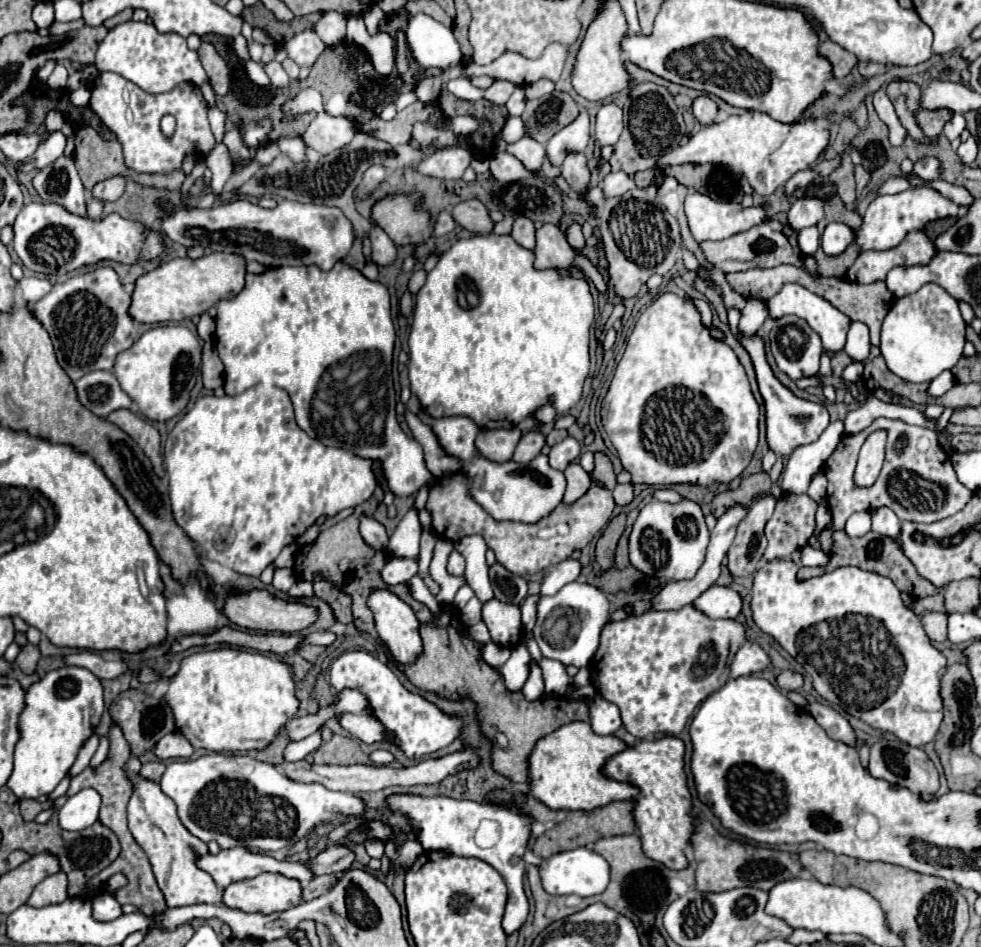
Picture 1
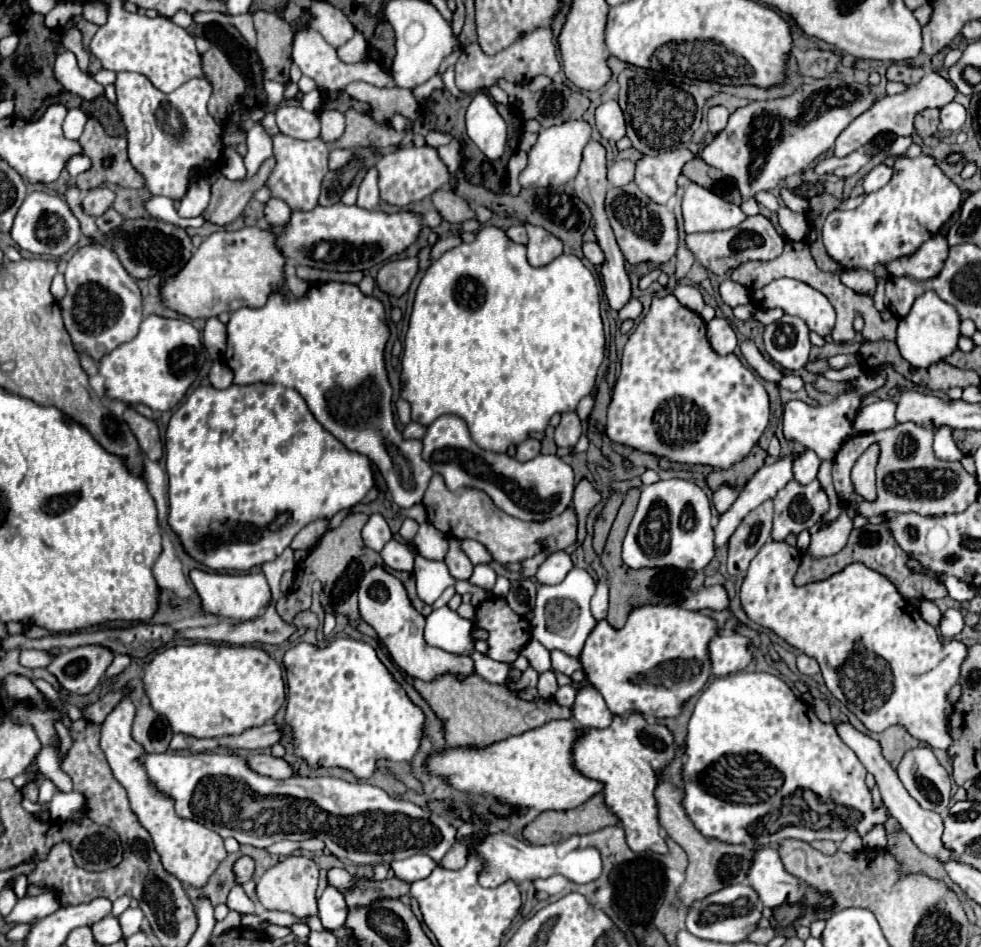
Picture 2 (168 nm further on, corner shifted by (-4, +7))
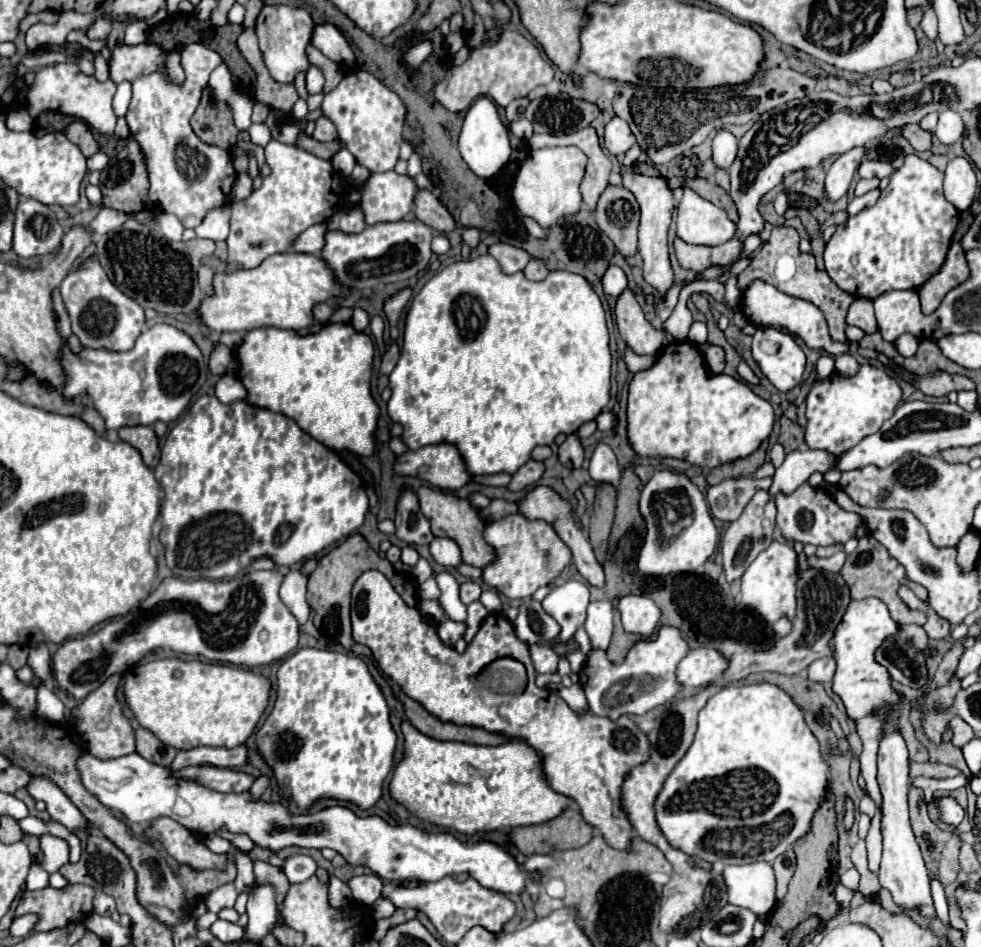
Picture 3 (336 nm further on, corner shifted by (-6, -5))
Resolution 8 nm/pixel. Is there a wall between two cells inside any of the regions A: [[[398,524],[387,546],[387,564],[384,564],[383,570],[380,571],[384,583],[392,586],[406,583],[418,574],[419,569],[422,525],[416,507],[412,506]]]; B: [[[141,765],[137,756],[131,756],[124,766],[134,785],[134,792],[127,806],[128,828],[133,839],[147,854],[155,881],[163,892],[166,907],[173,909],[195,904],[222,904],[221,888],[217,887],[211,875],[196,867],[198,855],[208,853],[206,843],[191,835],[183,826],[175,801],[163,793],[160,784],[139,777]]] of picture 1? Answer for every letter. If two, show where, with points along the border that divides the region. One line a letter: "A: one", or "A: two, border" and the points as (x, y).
A: two, border (389, 555), (403, 557), (417, 559)
B: one

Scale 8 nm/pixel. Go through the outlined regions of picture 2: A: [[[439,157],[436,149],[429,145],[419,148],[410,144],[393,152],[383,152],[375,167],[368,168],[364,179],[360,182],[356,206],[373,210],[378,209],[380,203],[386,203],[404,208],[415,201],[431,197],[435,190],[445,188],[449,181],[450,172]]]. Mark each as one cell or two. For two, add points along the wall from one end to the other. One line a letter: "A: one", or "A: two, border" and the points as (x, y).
A: two, border (375, 167), (377, 185), (380, 202)

